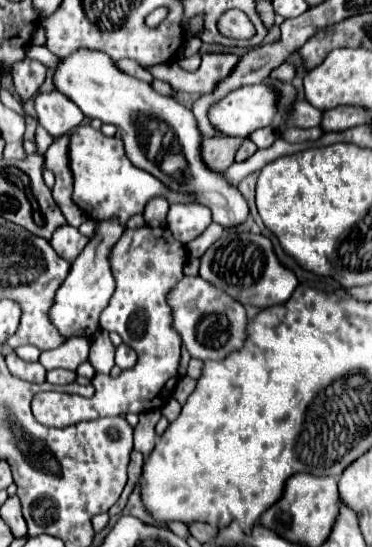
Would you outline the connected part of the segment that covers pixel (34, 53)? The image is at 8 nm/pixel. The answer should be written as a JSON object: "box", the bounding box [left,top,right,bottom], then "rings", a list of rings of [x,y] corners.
{"box":[25,44,57,68],"rings":[[[27,44],[25,46],[25,56],[29,56],[29,58],[35,58],[35,60],[39,60],[39,62],[43,62],[47,68],[49,66],[53,66],[53,62],[57,62],[55,58],[55,54],[51,54],[45,46],[33,46],[33,44]]]}

